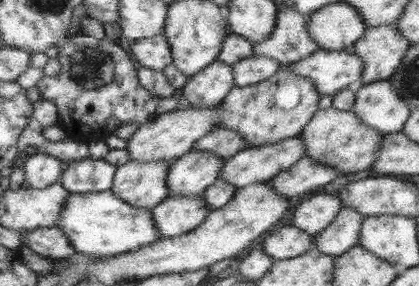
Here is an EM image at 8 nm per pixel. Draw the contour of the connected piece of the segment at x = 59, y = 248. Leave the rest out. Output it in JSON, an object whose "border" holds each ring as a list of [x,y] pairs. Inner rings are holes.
{"border":[[[57,226],[28,231],[21,241],[31,251],[51,260],[69,259],[79,253],[67,233]]]}

